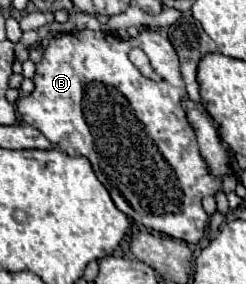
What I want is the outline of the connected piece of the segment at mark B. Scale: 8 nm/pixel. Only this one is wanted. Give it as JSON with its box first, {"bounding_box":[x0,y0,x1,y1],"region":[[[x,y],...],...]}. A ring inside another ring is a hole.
{"bounding_box":[16,30,222,244],"region":[[[94,30],[66,32],[50,40],[44,58],[36,64],[36,76],[32,78],[36,88],[32,94],[22,96],[16,102],[16,110],[22,122],[38,128],[62,152],[68,156],[88,158],[96,178],[110,192],[118,210],[122,210],[126,216],[156,232],[188,244],[198,244],[208,224],[208,214],[202,210],[202,198],[222,190],[222,180],[208,174],[206,162],[198,152],[196,134],[180,106],[180,98],[186,94],[186,88],[178,66],[180,62],[172,44],[154,30],[146,30],[138,38],[130,40],[118,40],[112,34]],[[134,46],[146,52],[152,68],[160,76],[158,82],[142,76],[128,60],[126,52],[130,52]],[[120,196],[126,200],[126,204],[120,204]]]}

